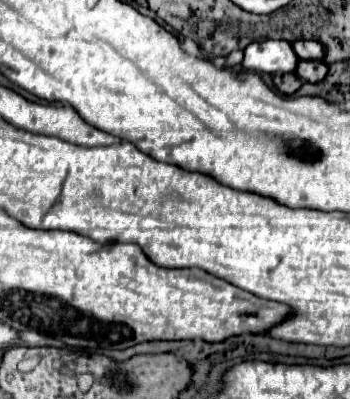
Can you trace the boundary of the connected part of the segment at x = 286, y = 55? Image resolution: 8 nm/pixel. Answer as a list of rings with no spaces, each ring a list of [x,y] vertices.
[[[262,41],[250,43],[244,49],[244,69],[256,73],[292,73],[298,65],[298,57],[288,41]]]

